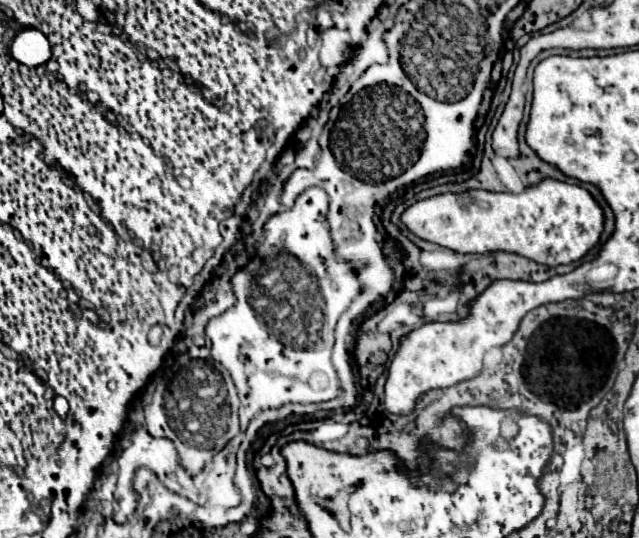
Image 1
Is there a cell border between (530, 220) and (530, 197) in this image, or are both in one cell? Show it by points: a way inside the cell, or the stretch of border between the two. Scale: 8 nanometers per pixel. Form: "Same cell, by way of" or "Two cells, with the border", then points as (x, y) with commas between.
Same cell, by way of (529, 219)

